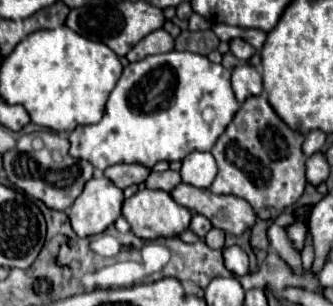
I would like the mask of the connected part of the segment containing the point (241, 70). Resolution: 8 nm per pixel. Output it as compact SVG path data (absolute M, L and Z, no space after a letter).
M239 64L233 68L233 92L237 96L237 100L243 104L249 96L259 96L263 92L263 84L261 84L261 74L249 66L249 64Z

